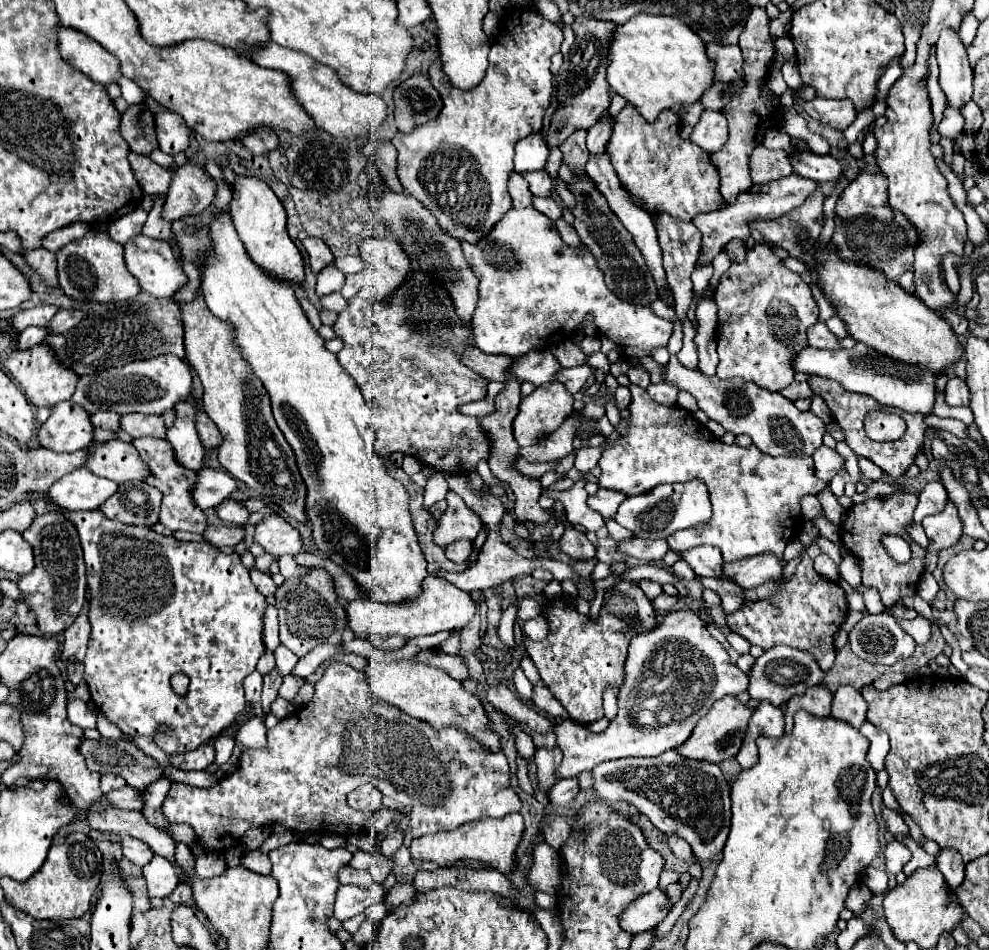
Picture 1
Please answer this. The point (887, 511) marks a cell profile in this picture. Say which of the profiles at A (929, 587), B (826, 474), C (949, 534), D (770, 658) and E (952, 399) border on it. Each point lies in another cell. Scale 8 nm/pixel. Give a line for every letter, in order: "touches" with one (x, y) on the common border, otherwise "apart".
A: touches (917, 582)
B: apart
C: touches (923, 559)
D: apart
E: apart

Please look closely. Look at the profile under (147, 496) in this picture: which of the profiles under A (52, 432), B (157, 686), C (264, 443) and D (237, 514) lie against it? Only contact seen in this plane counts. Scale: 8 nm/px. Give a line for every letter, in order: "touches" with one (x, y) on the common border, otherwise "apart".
A: apart
B: touches (121, 521)
C: apart
D: apart

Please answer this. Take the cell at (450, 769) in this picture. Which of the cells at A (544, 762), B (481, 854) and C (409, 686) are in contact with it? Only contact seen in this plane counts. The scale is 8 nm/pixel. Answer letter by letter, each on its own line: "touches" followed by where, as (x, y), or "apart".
A: apart
B: touches (467, 822)
C: touches (424, 720)

